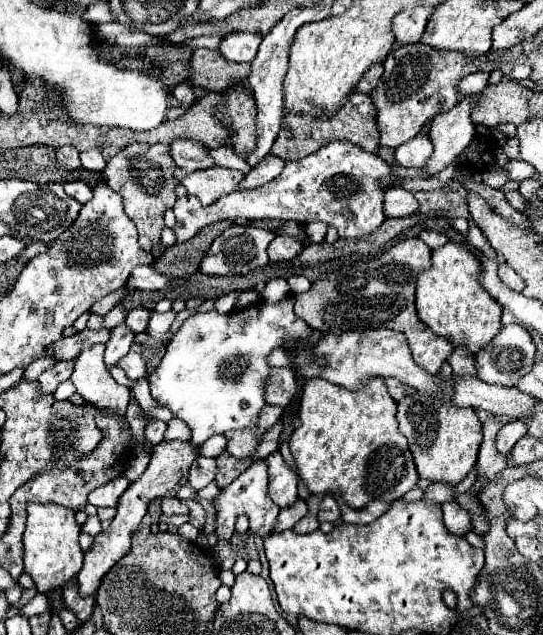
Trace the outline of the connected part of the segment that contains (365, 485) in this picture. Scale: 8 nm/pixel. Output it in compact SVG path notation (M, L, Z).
M309 379L305 383L299 405L301 425L293 431L289 439L289 449L295 457L295 465L299 469L301 479L307 483L307 489L313 495L339 495L351 509L363 509L373 499L401 499L407 491L411 491L419 475L415 471L407 439L397 429L395 413L397 403L387 393L387 385L383 379L373 379L373 383L365 387L365 391L357 393L351 393L349 389L333 385L325 379Z

